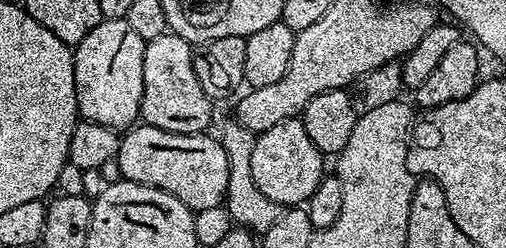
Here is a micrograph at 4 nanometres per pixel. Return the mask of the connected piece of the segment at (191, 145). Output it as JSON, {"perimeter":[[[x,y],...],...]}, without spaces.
{"perimeter":[[[141,123],[133,126],[120,136],[120,145],[116,151],[115,167],[120,167],[119,175],[126,180],[133,180],[146,186],[154,186],[158,190],[166,190],[166,194],[174,194],[178,202],[182,202],[193,213],[207,210],[210,207],[223,205],[224,195],[228,189],[230,166],[226,158],[226,150],[221,146],[215,135],[201,134],[174,134],[166,130],[158,130],[154,126]]]}

